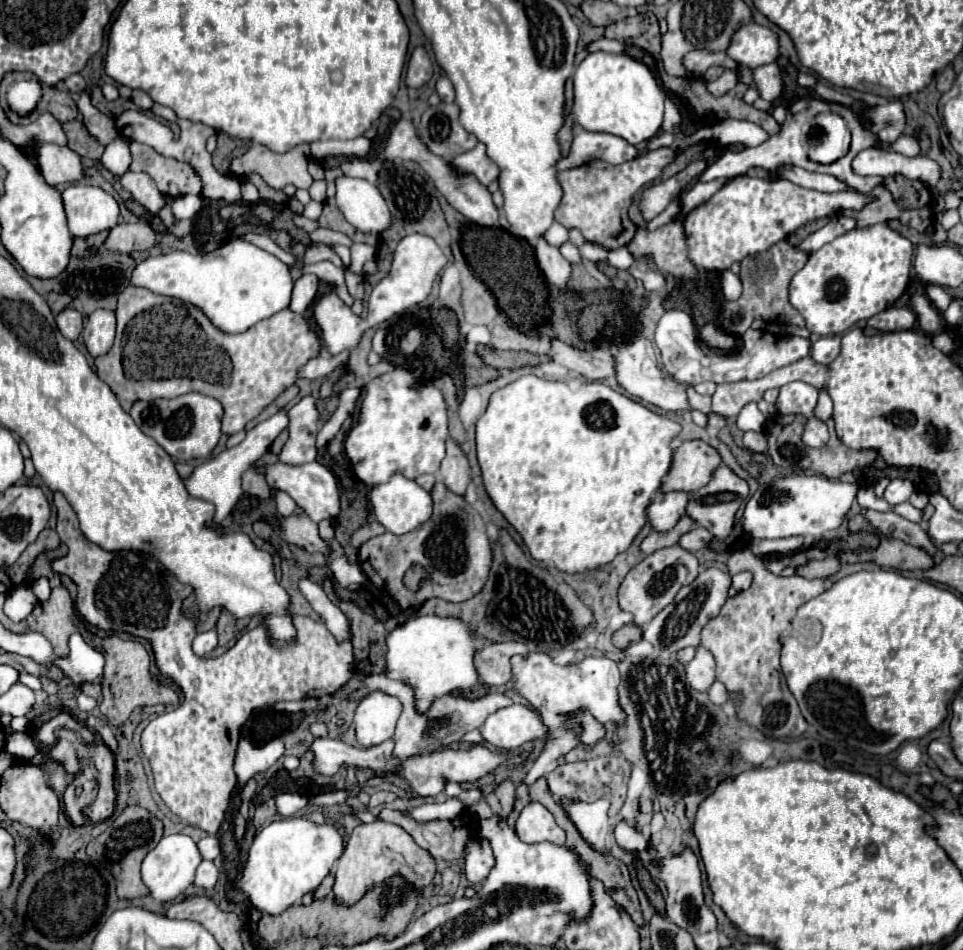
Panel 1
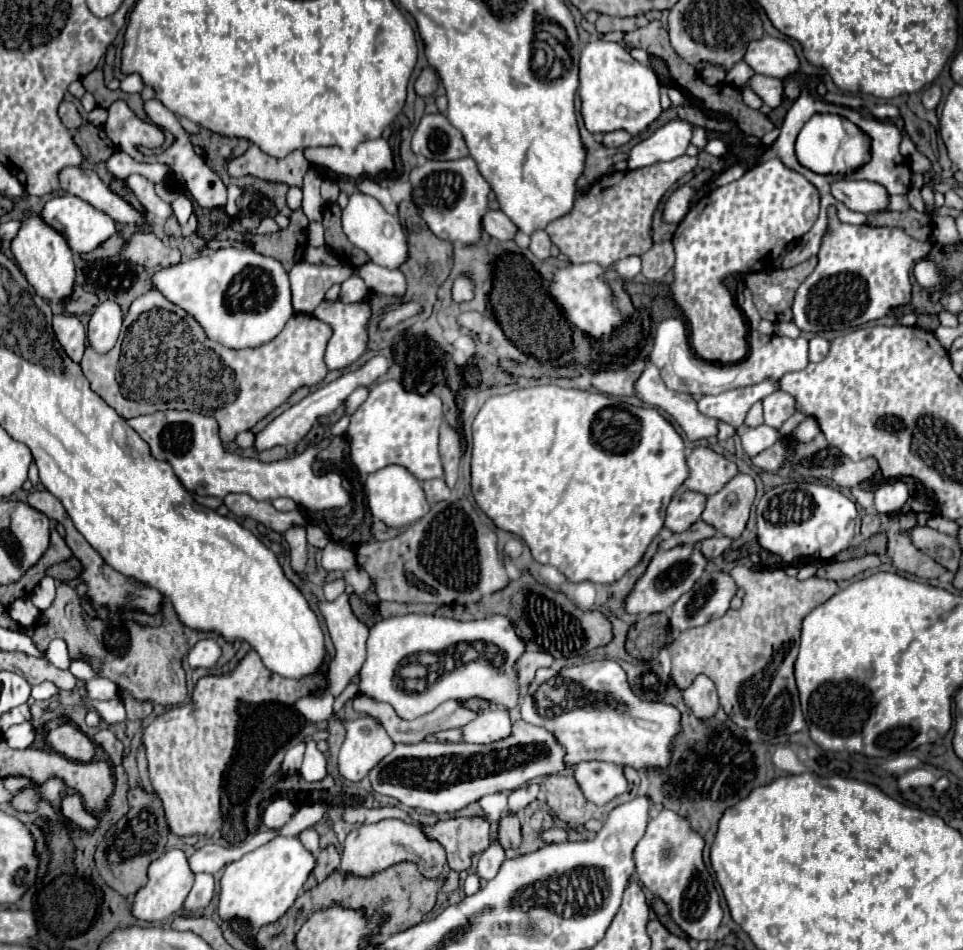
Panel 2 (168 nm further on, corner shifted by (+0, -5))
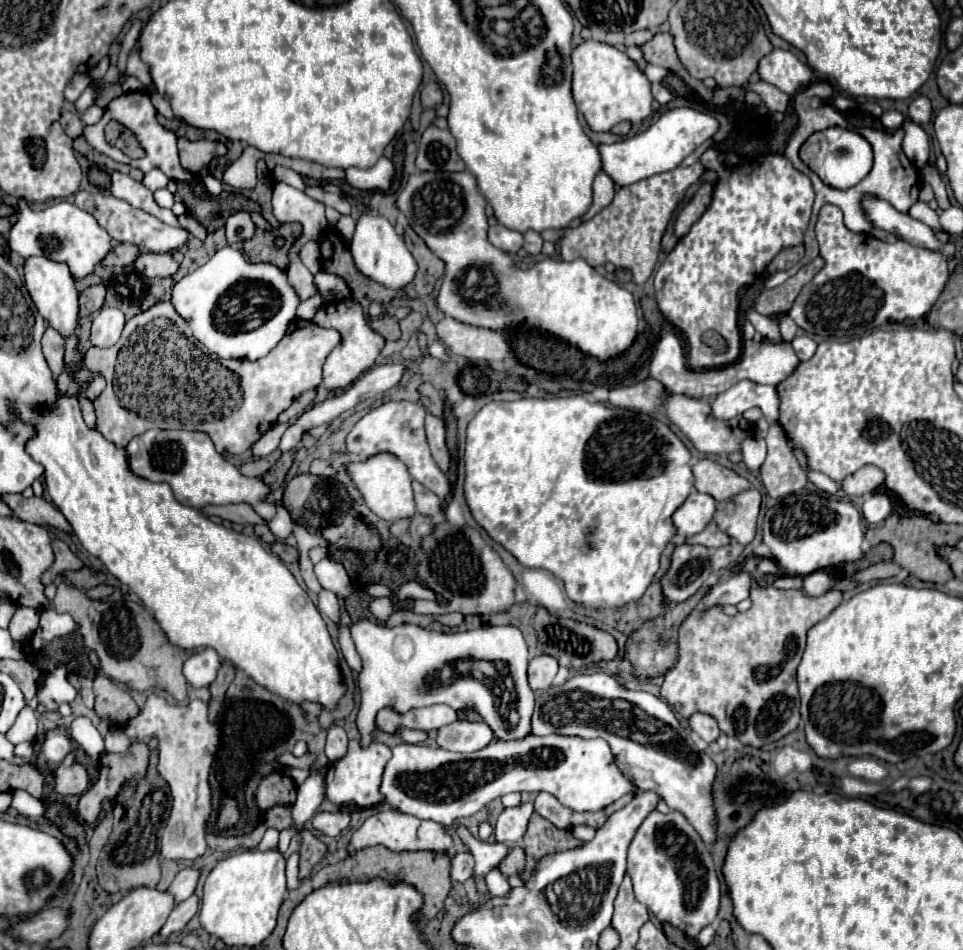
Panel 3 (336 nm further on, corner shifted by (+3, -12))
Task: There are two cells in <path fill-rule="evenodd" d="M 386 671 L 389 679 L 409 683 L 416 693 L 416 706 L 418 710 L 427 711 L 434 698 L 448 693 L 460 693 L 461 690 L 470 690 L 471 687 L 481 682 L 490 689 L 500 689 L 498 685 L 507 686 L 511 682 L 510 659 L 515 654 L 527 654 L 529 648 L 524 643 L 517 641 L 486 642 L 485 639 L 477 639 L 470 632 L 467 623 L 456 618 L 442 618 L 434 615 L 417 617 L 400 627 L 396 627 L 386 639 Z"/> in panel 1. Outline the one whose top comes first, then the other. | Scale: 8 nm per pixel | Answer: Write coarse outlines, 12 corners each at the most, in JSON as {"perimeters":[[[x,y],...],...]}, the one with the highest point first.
{"perimeters":[[[434,615],[386,639],[389,679],[418,710],[479,682],[487,645],[467,623]],[[517,641],[487,642],[474,654],[479,682],[511,682],[510,659],[527,654]]]}

